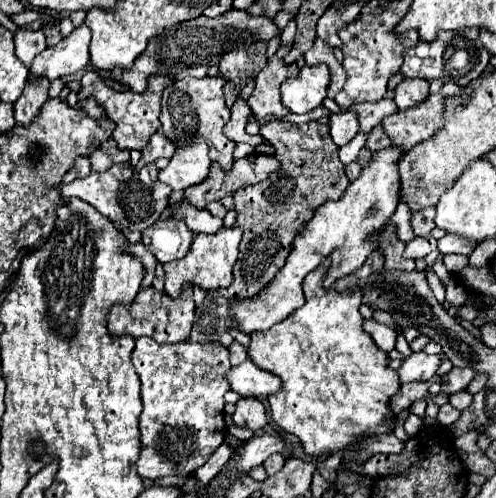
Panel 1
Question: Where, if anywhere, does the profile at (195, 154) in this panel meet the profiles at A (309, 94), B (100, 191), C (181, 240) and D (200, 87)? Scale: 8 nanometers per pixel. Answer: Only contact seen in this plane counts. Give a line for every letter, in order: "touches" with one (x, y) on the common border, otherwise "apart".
A: apart
B: touches (163, 182)
C: apart
D: touches (204, 142)

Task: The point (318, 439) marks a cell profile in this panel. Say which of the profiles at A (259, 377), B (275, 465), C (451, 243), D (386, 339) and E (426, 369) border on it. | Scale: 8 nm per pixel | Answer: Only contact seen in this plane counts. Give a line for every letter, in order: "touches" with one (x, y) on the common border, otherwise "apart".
A: touches (271, 373)
B: apart
C: apart
D: touches (371, 338)
E: touches (398, 376)

